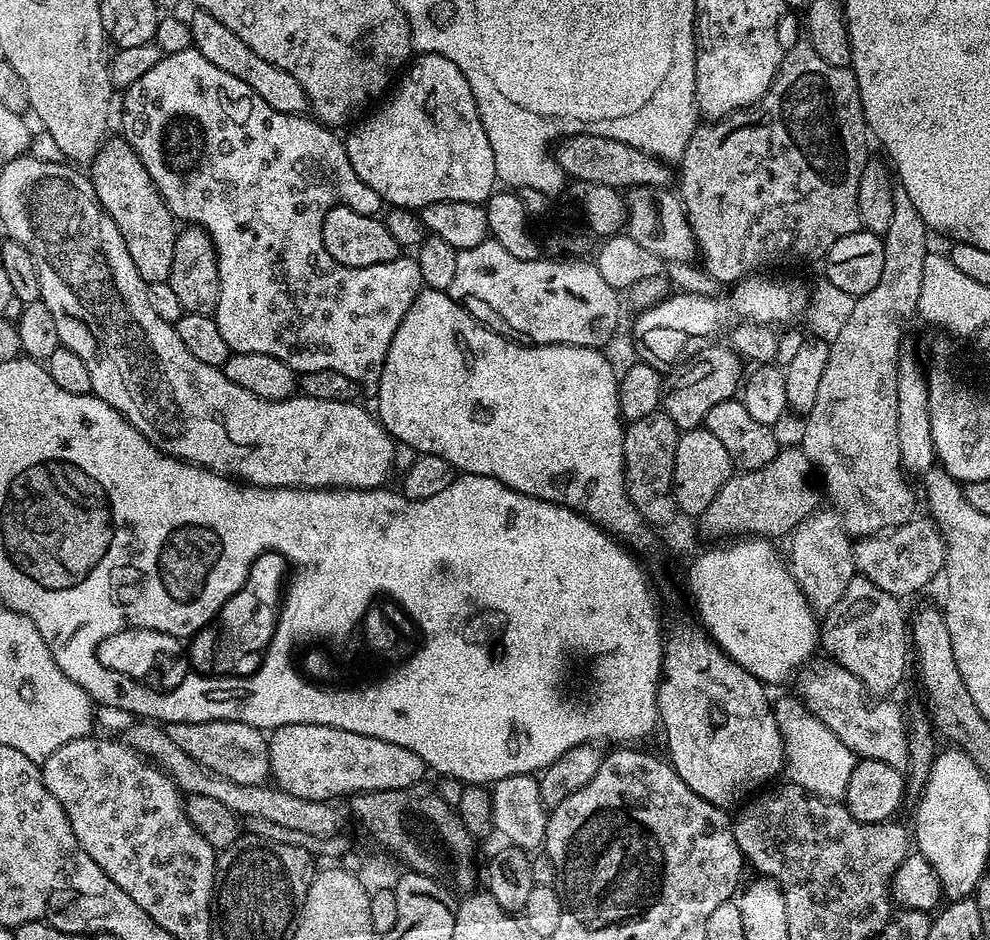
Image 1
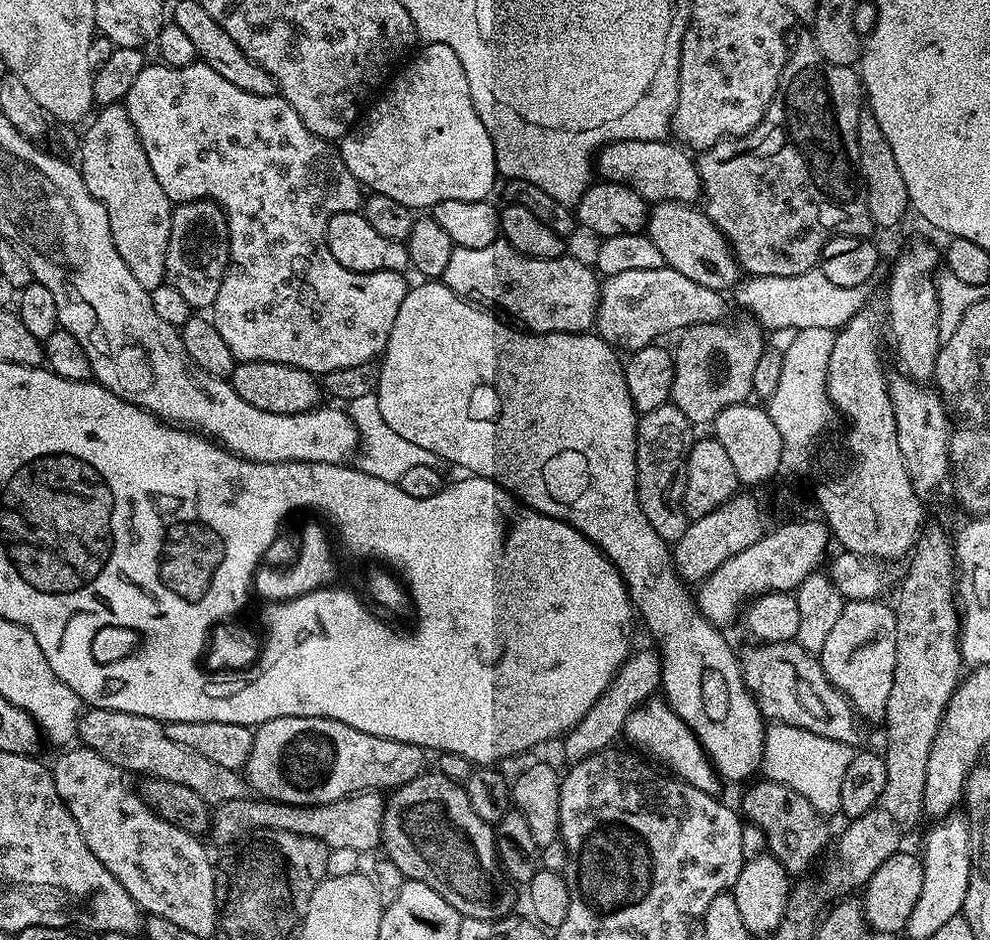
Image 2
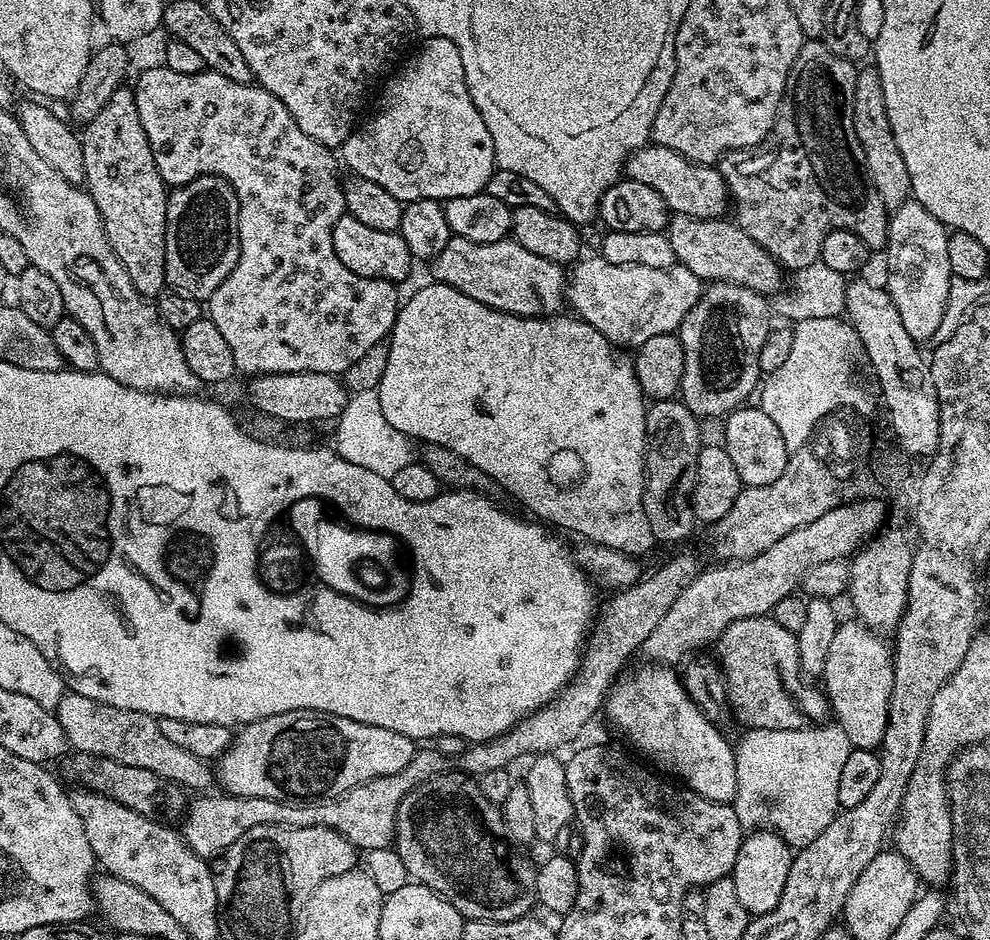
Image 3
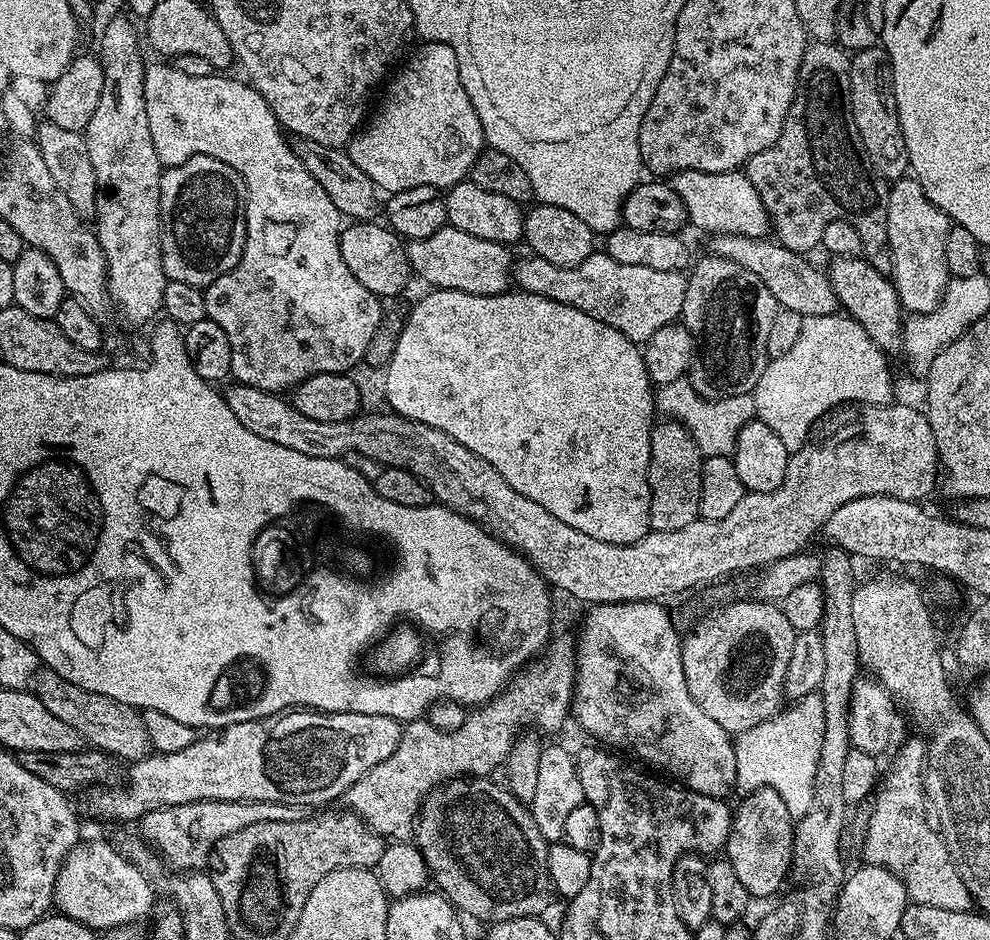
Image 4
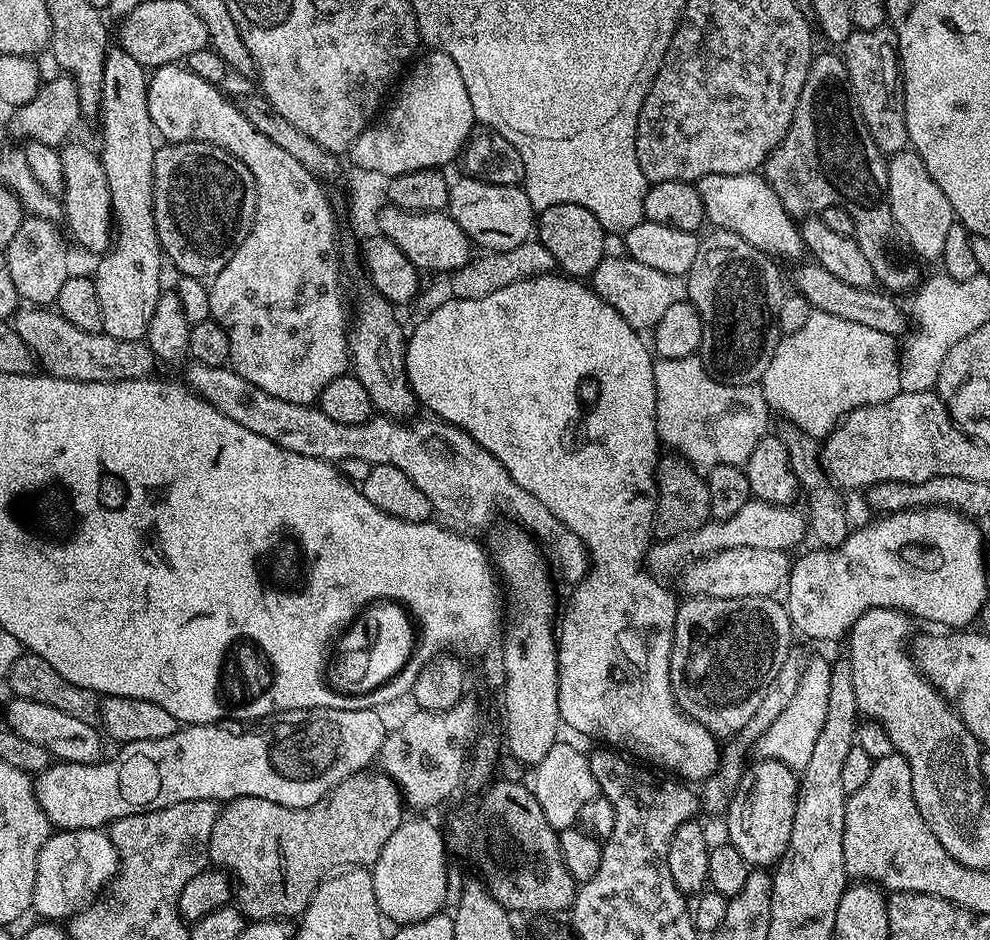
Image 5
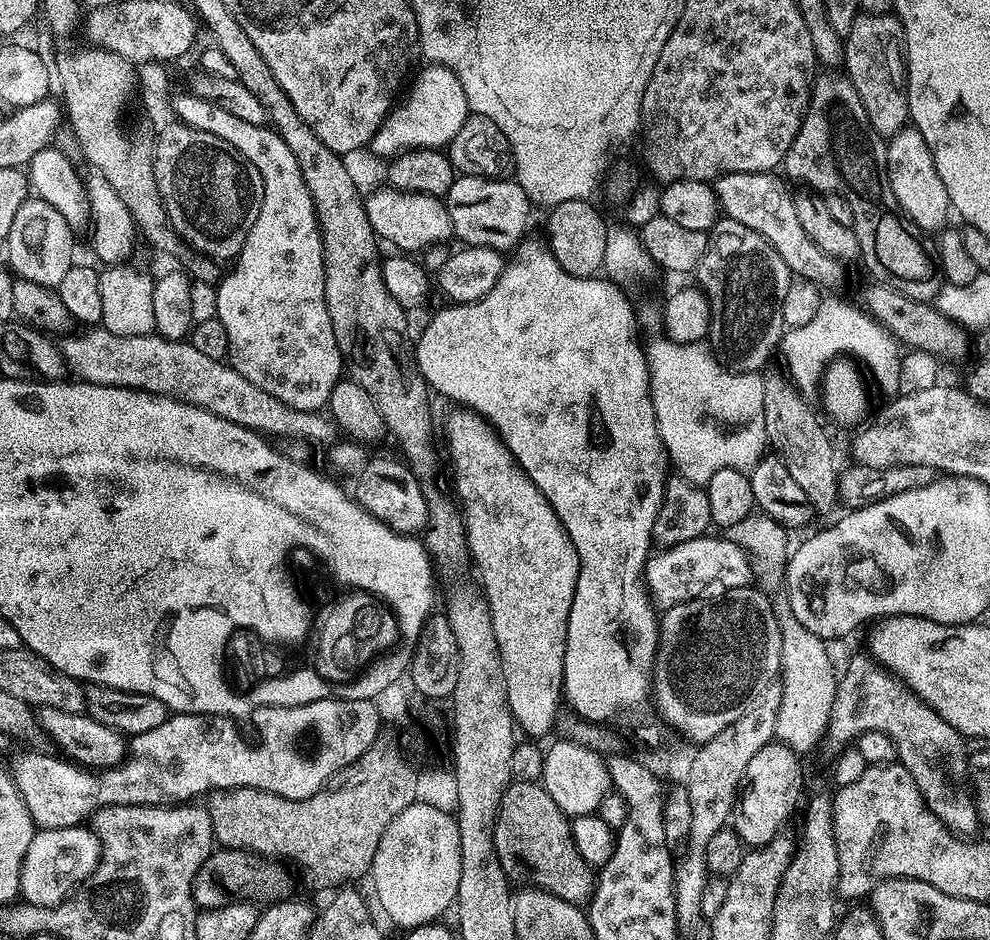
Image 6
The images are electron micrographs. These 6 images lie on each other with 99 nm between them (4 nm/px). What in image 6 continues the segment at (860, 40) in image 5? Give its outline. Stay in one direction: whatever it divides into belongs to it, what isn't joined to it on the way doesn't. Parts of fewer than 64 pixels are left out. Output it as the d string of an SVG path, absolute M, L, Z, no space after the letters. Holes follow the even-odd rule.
M895 14L856 15L844 36L842 68L854 90L858 90L866 118L870 118L870 126L879 136L890 137L898 128L905 127L909 119L904 28Z

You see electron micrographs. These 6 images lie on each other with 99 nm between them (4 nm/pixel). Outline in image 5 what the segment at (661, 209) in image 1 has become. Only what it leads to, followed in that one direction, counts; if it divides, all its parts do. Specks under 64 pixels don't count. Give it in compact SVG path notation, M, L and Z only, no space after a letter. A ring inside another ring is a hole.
M807 263L799 265L801 268L793 274L792 280L796 283L795 291L806 298L813 310L834 314L836 318L846 318L846 322L858 322L858 326L870 326L870 330L882 330L882 334L890 334L893 338L903 337L909 331L909 317L906 312L904 317L903 310L892 301L895 299L887 291L876 292L875 287L850 286L848 282L842 282L842 278L834 278L834 274L830 274L830 270L826 270L821 264Z

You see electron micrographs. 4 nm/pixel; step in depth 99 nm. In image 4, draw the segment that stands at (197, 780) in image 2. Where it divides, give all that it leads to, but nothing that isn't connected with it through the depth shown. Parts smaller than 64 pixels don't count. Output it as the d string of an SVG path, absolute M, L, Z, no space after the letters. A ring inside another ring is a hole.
M41 667L32 677L31 691L54 714L54 718L62 718L66 726L74 726L78 730L81 741L93 749L100 749L112 758L121 756L124 762L141 760L149 755L150 741L143 717L137 709L128 704L114 702L114 698L106 698L106 694L94 694L90 690L82 690L82 686L74 686L74 682L66 682L62 674L53 668Z

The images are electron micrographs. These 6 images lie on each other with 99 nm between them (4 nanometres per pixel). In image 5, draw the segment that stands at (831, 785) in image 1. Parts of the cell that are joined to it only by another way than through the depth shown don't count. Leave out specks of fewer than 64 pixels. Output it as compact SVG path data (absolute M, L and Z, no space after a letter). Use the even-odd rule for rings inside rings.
M816 656L807 661L802 670L802 678L798 682L798 690L794 690L794 698L790 698L790 703L778 718L774 718L774 726L770 726L761 734L756 741L755 751L760 751L759 755L766 760L776 760L778 763L785 764L793 770L802 770L806 762L810 762L810 754L814 751L814 742L818 742L818 734L822 734L822 726L826 722L826 702L830 696L830 674L832 664L824 661L822 657Z

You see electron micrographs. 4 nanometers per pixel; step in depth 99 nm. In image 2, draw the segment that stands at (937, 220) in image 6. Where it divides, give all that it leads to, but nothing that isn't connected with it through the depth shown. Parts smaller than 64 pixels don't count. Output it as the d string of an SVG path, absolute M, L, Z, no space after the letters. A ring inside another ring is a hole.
M916 240L897 262L888 282L888 324L896 343L896 356L905 373L917 382L928 382L936 371L936 353L942 343L938 334L938 290L935 279L942 264L939 247Z

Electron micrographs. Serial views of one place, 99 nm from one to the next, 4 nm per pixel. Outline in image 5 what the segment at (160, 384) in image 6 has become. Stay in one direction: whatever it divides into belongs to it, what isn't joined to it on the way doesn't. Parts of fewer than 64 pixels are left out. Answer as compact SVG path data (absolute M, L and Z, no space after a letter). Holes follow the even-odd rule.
M24 306L15 313L14 327L18 338L26 342L26 346L35 356L37 365L47 375L57 376L63 380L78 382L114 382L115 380L146 380L153 375L158 365L158 357L144 340L123 340L108 336L104 331L87 332L78 330L74 322L66 322L60 313L48 306ZM195 362L189 363L189 368L182 375L183 383L187 384L193 392L198 393L214 410L226 414L226 418L234 418L238 426L246 426L246 430L254 430L254 434L262 434L270 442L290 450L294 454L302 454L306 458L318 458L329 462L339 462L346 458L362 458L368 464L385 464L386 466L398 466L422 494L430 502L433 513L445 516L448 520L461 520L468 528L491 529L497 523L496 515L509 516L509 521L515 522L523 528L537 544L540 545L549 565L554 569L555 575L564 580L579 582L588 575L590 561L588 551L584 543L576 534L571 532L566 525L558 522L534 494L522 490L514 478L500 465L498 458L494 458L481 444L474 442L466 432L455 428L439 418L427 418L428 420L413 419L411 422L401 422L379 414L364 424L343 424L334 422L334 418L326 418L326 414L318 406L311 404L295 404L294 402L282 402L282 398L274 398L274 394L266 394L266 390L258 390L254 382L246 382L231 367L215 368L214 366L202 366Z

